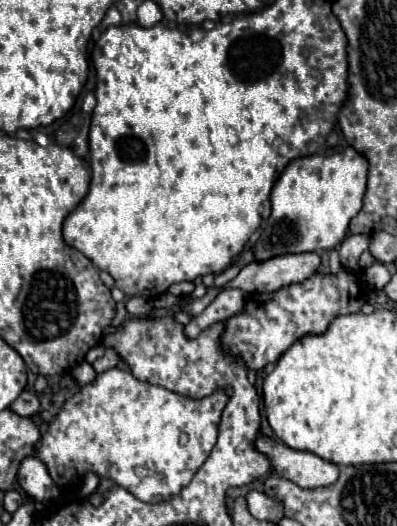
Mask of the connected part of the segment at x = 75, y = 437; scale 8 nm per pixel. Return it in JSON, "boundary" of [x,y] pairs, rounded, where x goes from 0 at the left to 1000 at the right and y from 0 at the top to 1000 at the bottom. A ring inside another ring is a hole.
{"boundary":[[[280,700],[259,711],[244,711],[229,730],[199,738],[174,760],[164,760],[149,787],[108,825],[93,852],[93,867],[118,882],[128,909],[154,932],[164,932],[169,924],[179,924],[179,932],[189,932],[189,924],[204,928],[214,905],[224,897],[239,897],[244,905],[270,909],[280,920],[320,928],[350,951],[401,958],[411,951],[441,947],[481,916],[491,897],[531,863],[547,840],[552,795],[572,760],[577,757],[562,738],[511,760],[486,760],[426,745],[411,734],[355,726],[320,703]]]}

